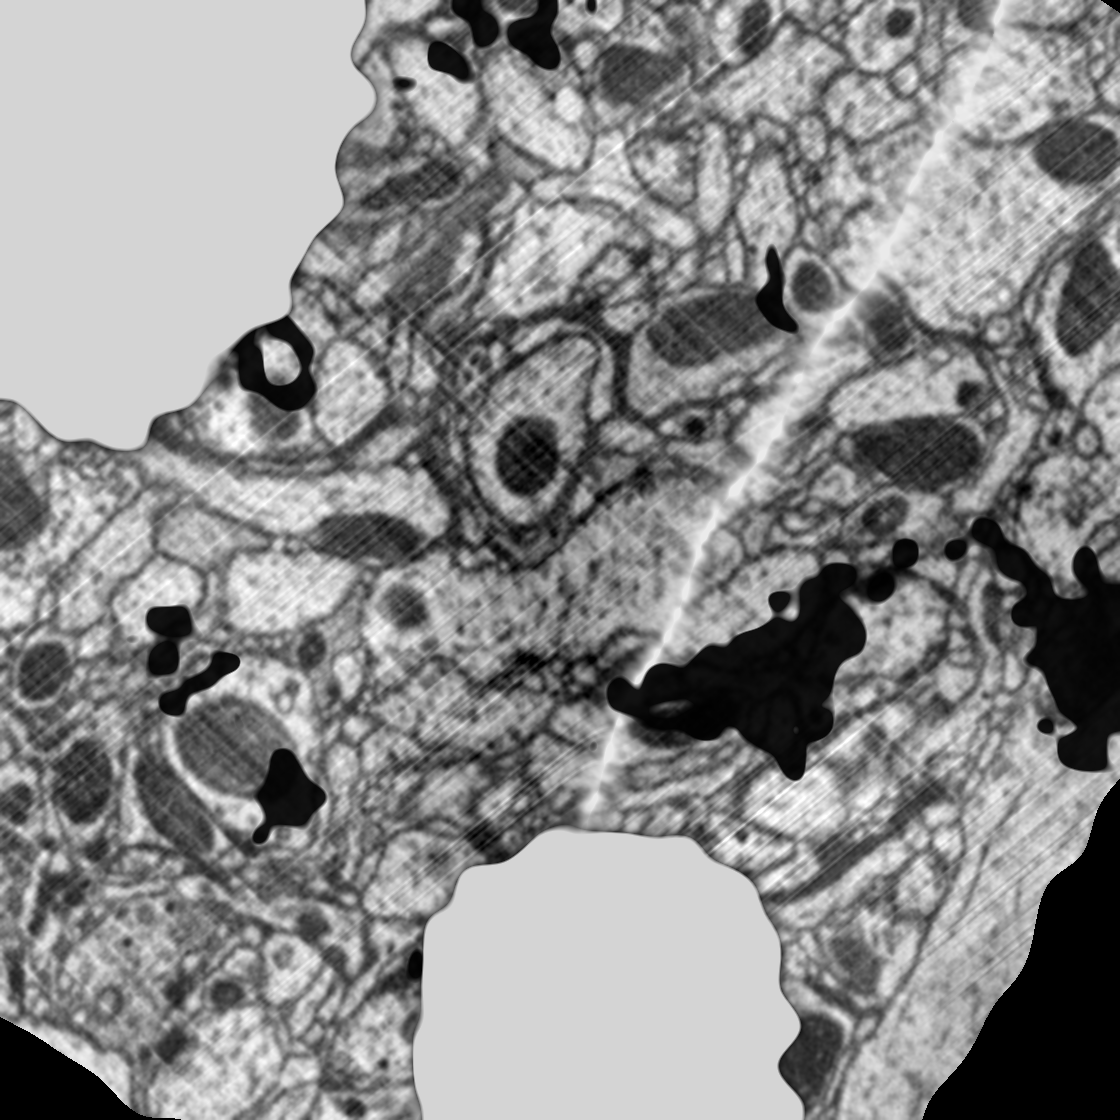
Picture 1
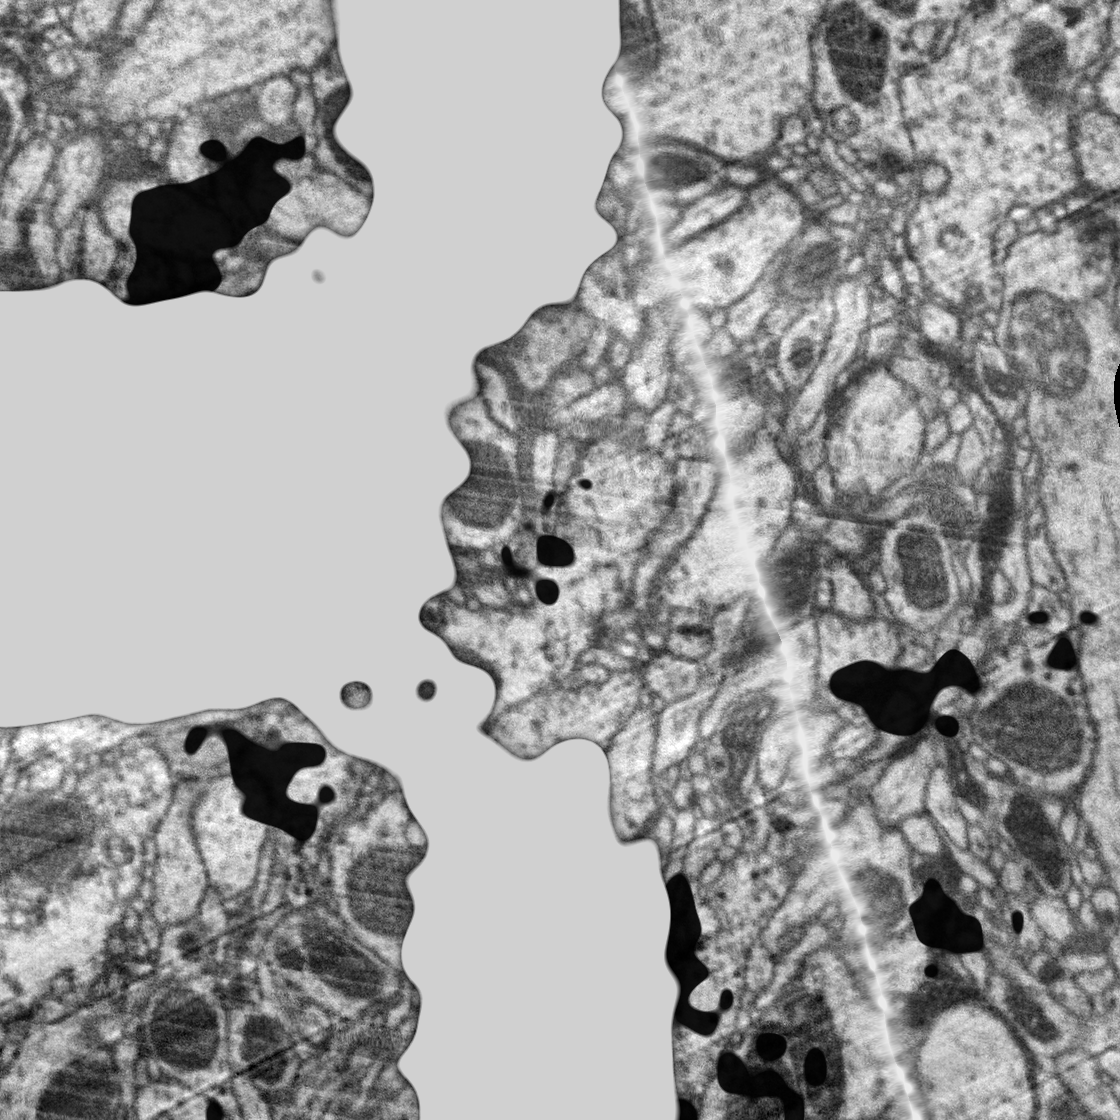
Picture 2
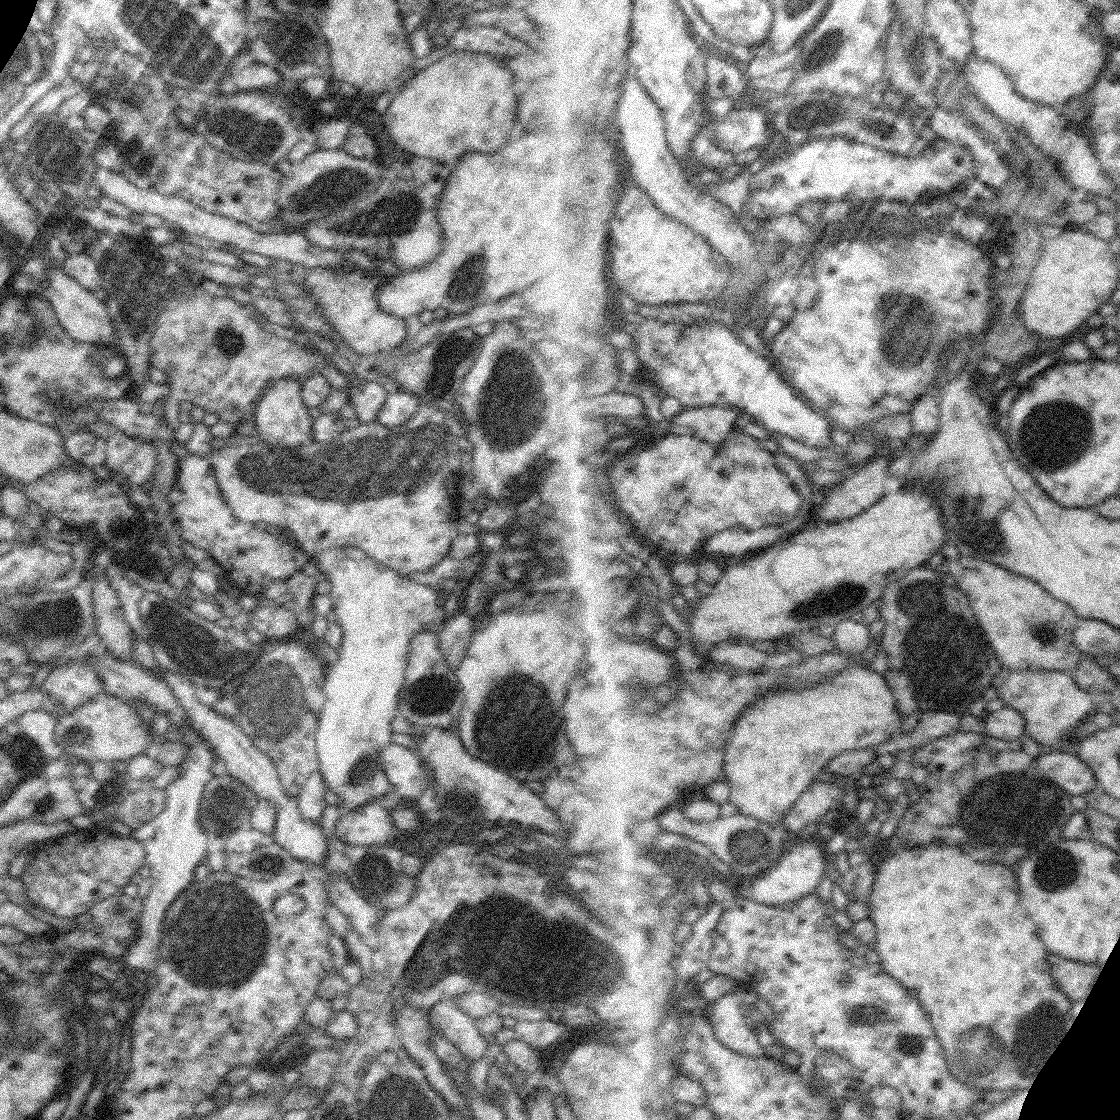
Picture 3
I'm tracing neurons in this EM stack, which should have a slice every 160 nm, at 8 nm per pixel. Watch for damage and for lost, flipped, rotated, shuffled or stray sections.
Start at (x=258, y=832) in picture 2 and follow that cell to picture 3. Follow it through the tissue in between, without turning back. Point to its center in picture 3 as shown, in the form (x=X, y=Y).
(x=464, y=104)

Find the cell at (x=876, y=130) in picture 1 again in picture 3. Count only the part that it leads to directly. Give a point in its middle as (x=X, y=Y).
(x=1051, y=705)

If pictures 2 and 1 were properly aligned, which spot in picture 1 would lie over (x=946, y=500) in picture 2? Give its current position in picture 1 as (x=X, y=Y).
(x=916, y=723)

